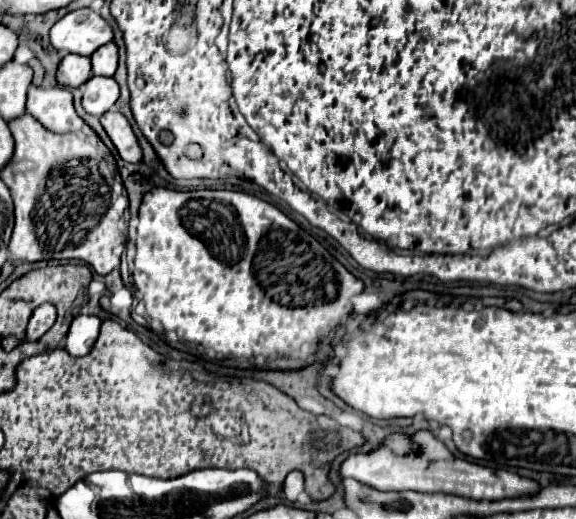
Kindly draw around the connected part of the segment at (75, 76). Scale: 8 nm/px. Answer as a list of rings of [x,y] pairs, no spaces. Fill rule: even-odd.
[[[67,54],[57,66],[57,82],[67,88],[81,86],[91,76],[91,60],[87,56]]]

